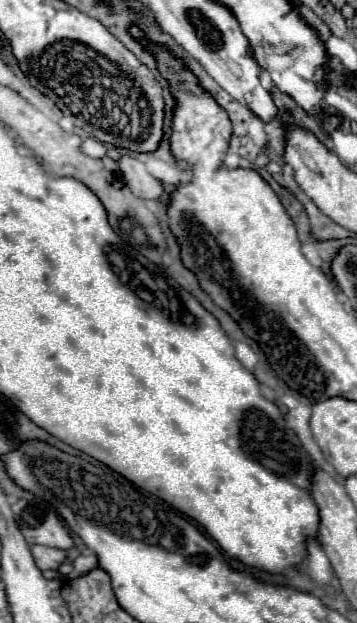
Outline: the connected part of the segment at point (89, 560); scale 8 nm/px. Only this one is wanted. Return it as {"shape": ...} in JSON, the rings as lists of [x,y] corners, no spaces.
{"shape":[[[88,554],[88,556],[78,556],[74,560],[74,570],[68,574],[68,578],[78,578],[78,576],[84,576],[86,572],[94,570],[98,566],[98,558],[94,554]]]}

